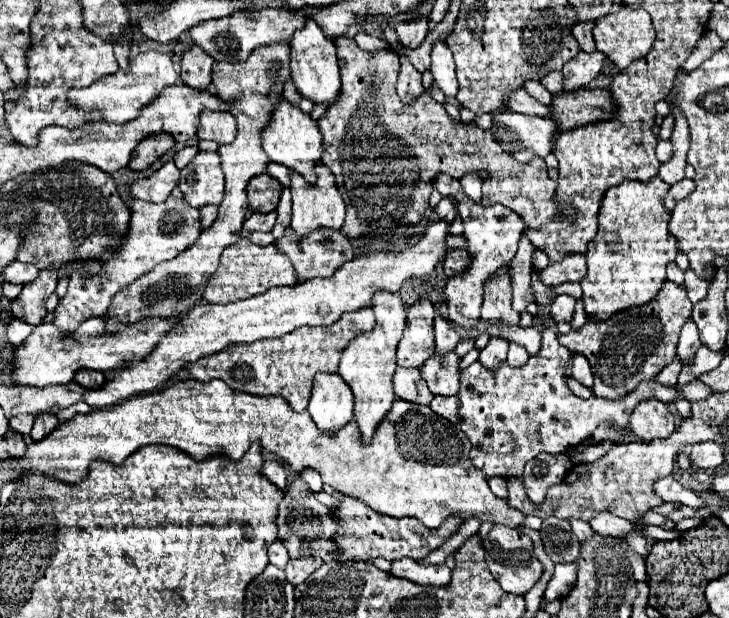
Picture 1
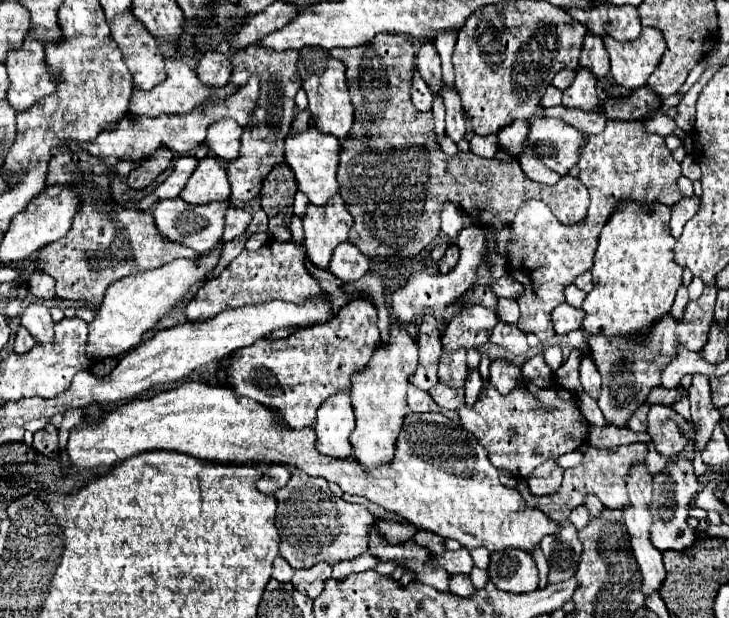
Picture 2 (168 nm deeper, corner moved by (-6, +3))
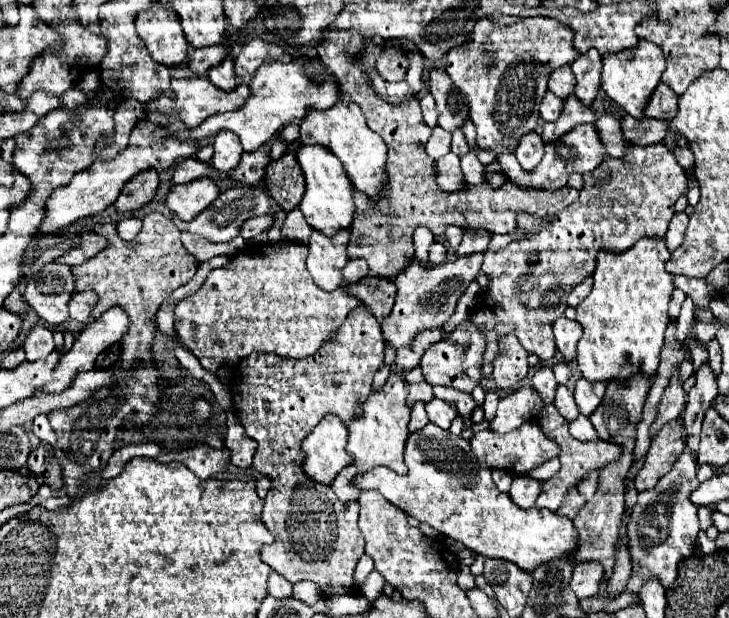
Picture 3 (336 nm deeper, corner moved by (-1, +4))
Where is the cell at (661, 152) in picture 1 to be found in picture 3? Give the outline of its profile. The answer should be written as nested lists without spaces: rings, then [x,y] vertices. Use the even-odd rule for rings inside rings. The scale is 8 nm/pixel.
[[[675,148],[673,154],[675,154],[681,168],[691,168],[693,166],[693,154],[689,152],[689,148]]]

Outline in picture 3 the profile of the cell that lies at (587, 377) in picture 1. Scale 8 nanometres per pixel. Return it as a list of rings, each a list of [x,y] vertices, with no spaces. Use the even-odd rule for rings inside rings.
[[[579,378],[575,382],[575,392],[573,392],[579,412],[583,416],[591,416],[591,412],[595,412],[595,408],[603,400],[603,392],[605,392],[605,384],[601,384],[601,382],[587,382],[585,378]]]

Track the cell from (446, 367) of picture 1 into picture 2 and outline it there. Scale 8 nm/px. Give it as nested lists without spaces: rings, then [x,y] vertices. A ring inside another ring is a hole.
[[[438,381],[436,389],[430,389],[430,395],[444,409],[452,409],[454,411],[454,409],[464,405],[464,389],[462,387],[458,387],[458,389],[450,387],[450,385],[442,383],[442,381]]]

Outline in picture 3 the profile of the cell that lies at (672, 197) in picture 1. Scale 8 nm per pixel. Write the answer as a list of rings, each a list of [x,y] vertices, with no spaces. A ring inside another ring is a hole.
[[[675,214],[671,218],[671,224],[669,224],[669,230],[665,234],[665,244],[669,248],[669,252],[673,252],[675,248],[679,248],[679,244],[683,242],[683,236],[685,236],[685,230],[687,230],[687,214]]]

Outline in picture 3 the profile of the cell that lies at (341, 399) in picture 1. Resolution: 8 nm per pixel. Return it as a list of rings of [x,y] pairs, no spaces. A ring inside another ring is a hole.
[[[327,416],[315,426],[315,430],[303,440],[305,460],[301,464],[303,474],[317,482],[329,486],[335,476],[351,464],[347,454],[347,428],[337,416]]]

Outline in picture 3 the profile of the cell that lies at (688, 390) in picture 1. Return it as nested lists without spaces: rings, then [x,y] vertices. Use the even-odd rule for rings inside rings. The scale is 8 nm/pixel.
[[[529,420],[525,424],[521,424],[517,430],[509,432],[509,434],[495,434],[493,430],[481,430],[479,434],[475,434],[475,438],[471,440],[471,450],[475,454],[475,458],[479,460],[479,464],[495,470],[505,470],[511,476],[523,476],[529,474],[533,468],[537,468],[539,464],[547,462],[549,458],[559,456],[559,446],[551,440],[545,438],[543,430],[539,428],[539,424],[535,420]]]

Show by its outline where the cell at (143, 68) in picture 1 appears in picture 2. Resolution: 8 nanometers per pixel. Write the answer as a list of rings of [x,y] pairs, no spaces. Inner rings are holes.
[[[166,57],[166,71],[168,71],[168,77],[164,83],[156,85],[154,89],[150,91],[144,91],[144,89],[134,89],[132,91],[132,97],[130,97],[130,103],[128,103],[128,111],[132,115],[146,115],[146,117],[158,117],[158,115],[180,115],[180,113],[188,113],[192,111],[196,105],[200,105],[206,97],[228,97],[236,91],[236,87],[232,83],[228,83],[226,87],[220,87],[220,89],[212,89],[212,87],[206,87],[198,77],[196,73],[184,65],[180,59],[176,57]]]

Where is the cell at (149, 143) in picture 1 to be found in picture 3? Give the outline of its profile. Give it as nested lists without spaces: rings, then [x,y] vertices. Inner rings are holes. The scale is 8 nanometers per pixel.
[[[155,170],[137,174],[129,184],[125,184],[121,196],[115,202],[115,208],[121,212],[139,210],[143,204],[153,200],[157,184],[159,184],[159,174]]]

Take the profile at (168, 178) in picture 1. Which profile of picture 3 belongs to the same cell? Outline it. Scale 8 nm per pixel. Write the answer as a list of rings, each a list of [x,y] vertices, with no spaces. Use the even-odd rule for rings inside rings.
[[[187,158],[185,162],[181,162],[175,172],[173,172],[173,184],[187,184],[199,178],[207,178],[211,176],[211,170],[207,164],[195,160],[195,158]]]

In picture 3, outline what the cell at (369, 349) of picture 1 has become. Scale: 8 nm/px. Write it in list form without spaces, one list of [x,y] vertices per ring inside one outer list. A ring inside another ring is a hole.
[[[391,372],[387,384],[381,392],[371,392],[365,404],[361,404],[361,416],[349,424],[349,444],[347,452],[355,458],[355,464],[343,468],[333,480],[331,488],[341,502],[353,502],[359,496],[359,488],[353,484],[353,478],[369,472],[375,466],[387,466],[397,474],[407,474],[407,466],[403,462],[403,450],[409,436],[409,406],[407,406],[407,382],[397,372]]]

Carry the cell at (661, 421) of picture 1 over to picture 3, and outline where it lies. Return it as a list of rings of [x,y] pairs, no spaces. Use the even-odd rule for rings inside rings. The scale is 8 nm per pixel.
[[[679,420],[665,424],[659,430],[659,434],[653,438],[647,454],[647,462],[635,478],[637,490],[643,492],[655,488],[659,478],[663,478],[671,470],[671,464],[681,456],[683,448],[685,448],[683,424]]]

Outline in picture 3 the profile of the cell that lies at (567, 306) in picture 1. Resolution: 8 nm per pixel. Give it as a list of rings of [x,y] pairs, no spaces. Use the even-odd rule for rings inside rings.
[[[565,316],[557,318],[553,324],[553,332],[555,332],[555,340],[557,340],[557,348],[563,354],[565,362],[573,362],[577,356],[577,342],[581,332],[581,324],[575,320],[567,320]]]

